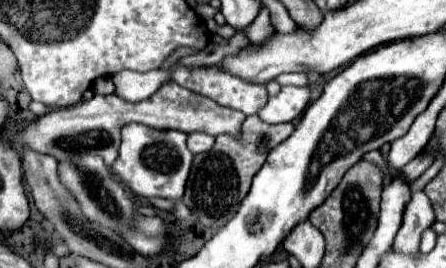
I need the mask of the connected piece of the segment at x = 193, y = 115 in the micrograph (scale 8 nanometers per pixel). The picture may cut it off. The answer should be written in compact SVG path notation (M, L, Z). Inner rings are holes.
M168 80L160 86L158 92L154 92L150 98L142 102L126 102L116 94L106 94L106 96L96 94L92 100L82 100L70 108L50 110L36 122L26 124L26 128L18 134L18 138L22 138L22 144L30 146L32 150L50 154L58 160L64 160L66 156L72 156L72 154L80 154L82 150L82 154L100 156L108 166L112 166L120 148L120 128L130 122L140 122L160 130L180 130L186 134L204 132L210 136L228 134L238 138L244 122L244 114L226 106L220 106L214 100L208 100L206 96L200 96Z

